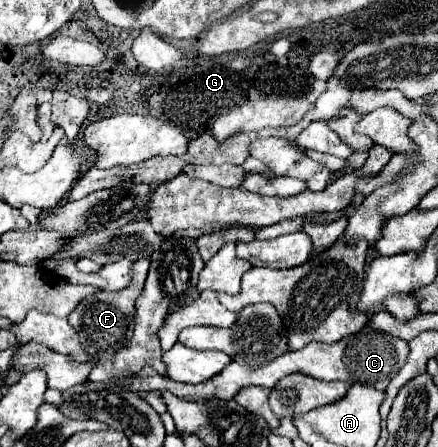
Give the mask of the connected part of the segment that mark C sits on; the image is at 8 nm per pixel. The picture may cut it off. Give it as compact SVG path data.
M364 326L360 332L350 334L348 338L342 338L340 342L334 342L334 344L310 342L308 346L304 346L304 350L284 352L282 356L278 356L276 360L272 360L264 366L248 368L244 364L230 362L226 366L226 370L222 370L216 378L212 378L204 384L194 384L194 386L192 384L180 384L180 382L172 382L170 378L162 378L152 370L142 370L134 378L130 378L130 388L134 392L168 390L174 396L186 398L186 400L198 400L198 398L232 400L234 394L238 394L242 388L262 386L262 388L272 390L280 378L294 374L294 372L300 372L300 374L308 374L316 380L348 380L348 382L358 382L358 384L368 384L368 386L374 384L374 388L386 390L392 376L396 376L396 370L400 370L400 366L404 366L406 356L408 356L408 342L394 338L390 334L384 334L380 330L372 330L370 326Z

